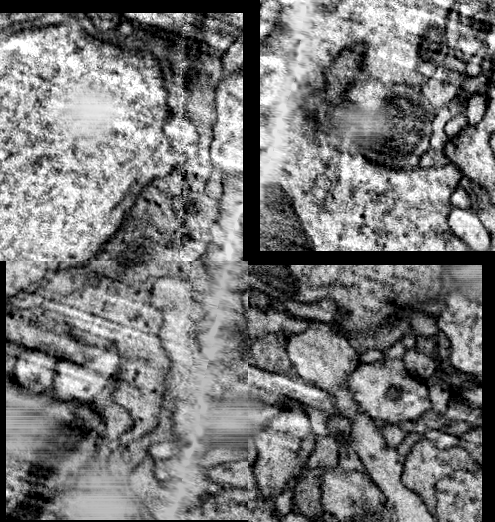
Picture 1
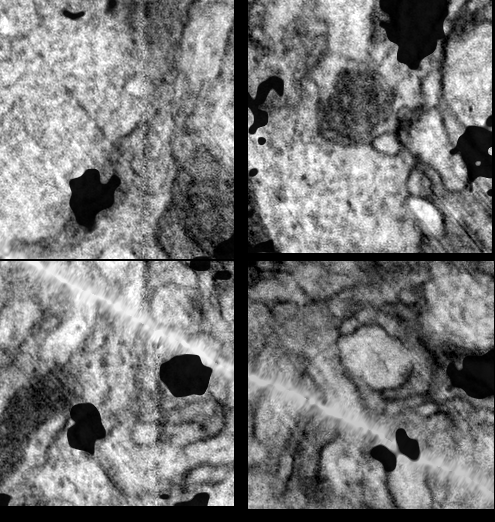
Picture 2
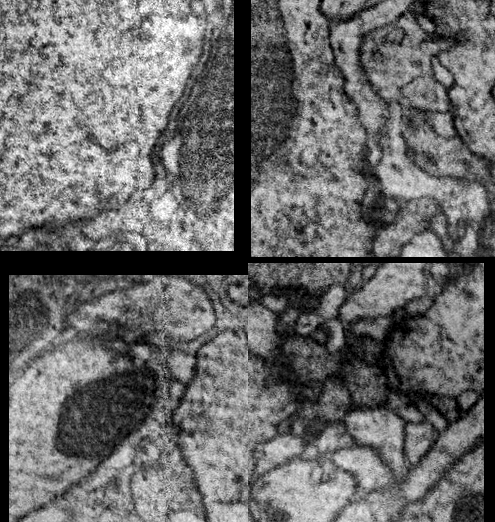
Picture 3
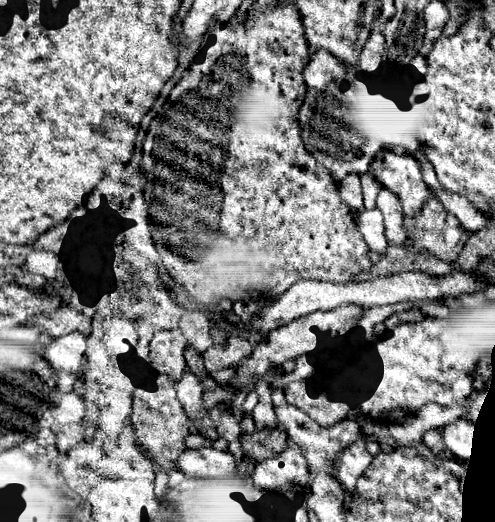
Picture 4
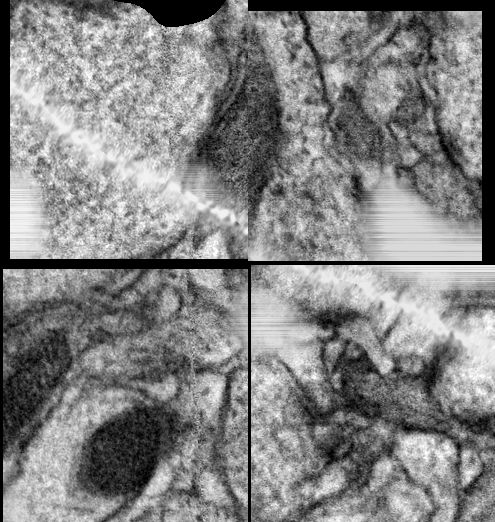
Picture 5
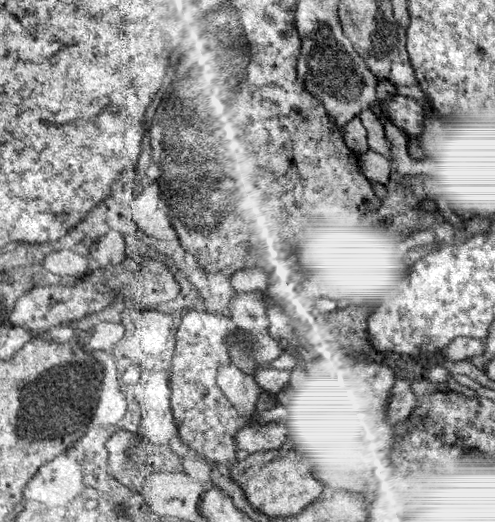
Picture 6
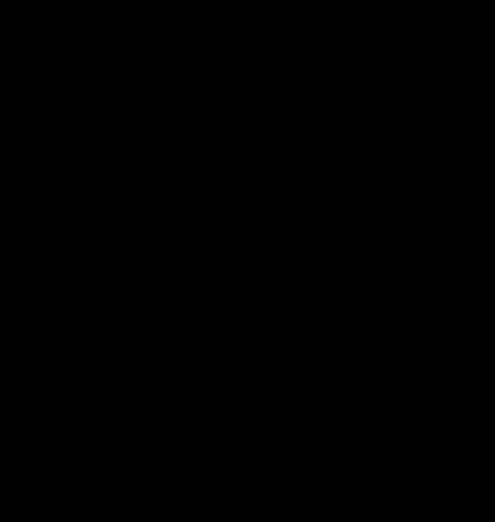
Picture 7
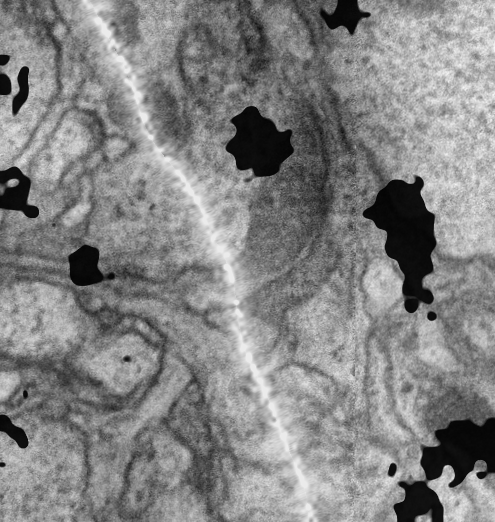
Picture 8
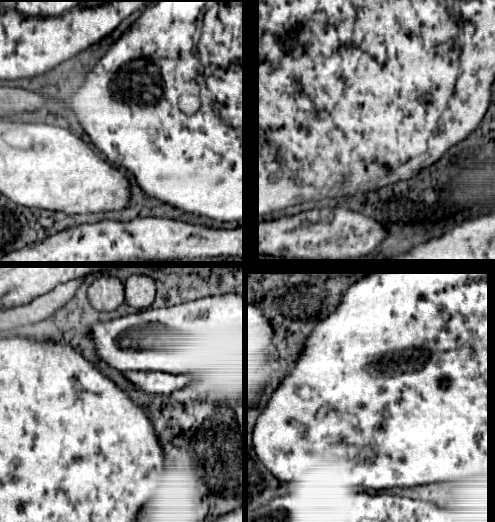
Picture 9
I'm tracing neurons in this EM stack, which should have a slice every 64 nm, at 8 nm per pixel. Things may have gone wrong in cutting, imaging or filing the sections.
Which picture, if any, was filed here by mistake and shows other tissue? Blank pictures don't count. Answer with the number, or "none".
9

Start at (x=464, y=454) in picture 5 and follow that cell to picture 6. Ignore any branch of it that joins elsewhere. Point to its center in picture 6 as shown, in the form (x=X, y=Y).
(x=402, y=403)

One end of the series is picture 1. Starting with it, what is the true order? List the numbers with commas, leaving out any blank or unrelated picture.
1, 2, 8, 4, 6, 5, 3

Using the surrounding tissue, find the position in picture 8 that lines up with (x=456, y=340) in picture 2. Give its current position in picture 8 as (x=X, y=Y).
(x=45, y=348)

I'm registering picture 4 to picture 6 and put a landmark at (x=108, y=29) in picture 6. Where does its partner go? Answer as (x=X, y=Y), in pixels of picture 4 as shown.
(x=117, y=34)

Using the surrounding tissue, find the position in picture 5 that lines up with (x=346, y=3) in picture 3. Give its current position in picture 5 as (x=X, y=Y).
(x=331, y=30)

